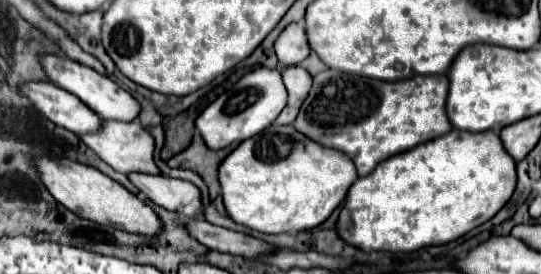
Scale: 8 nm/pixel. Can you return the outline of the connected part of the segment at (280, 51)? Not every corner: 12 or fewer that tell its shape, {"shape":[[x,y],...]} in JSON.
{"shape":[[302,23],[288,25],[274,43],[278,61],[300,65],[308,55]]}

